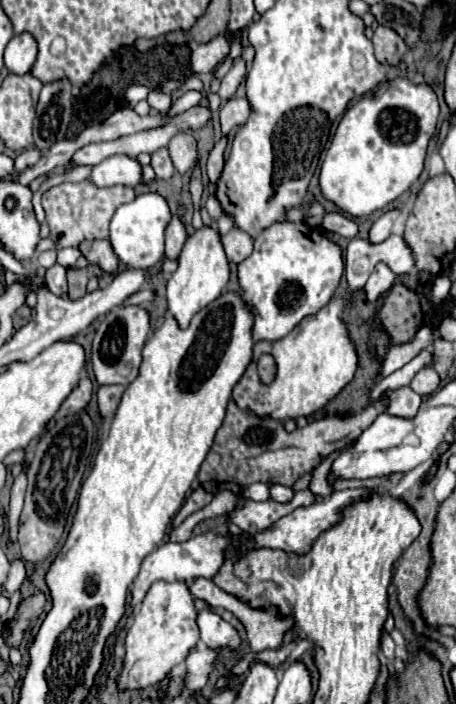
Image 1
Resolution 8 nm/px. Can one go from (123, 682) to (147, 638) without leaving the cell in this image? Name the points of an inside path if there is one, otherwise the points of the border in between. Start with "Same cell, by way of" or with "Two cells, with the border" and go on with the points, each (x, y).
Same cell, by way of (125, 672)

